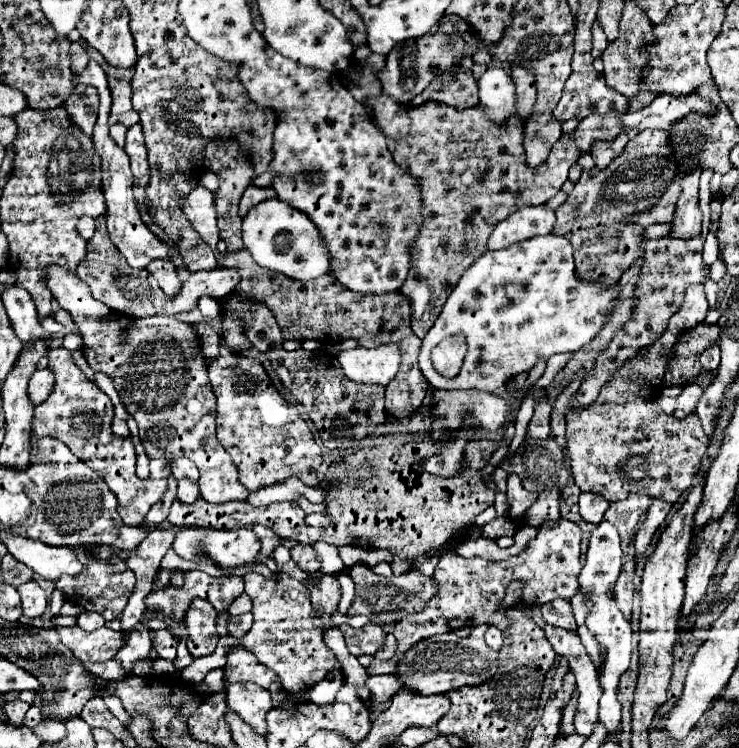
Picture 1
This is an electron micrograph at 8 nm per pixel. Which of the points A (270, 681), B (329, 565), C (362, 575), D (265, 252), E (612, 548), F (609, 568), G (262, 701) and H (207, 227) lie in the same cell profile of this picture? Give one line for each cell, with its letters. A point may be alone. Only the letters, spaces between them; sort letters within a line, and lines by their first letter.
A
B
C
D
E F
G
H

